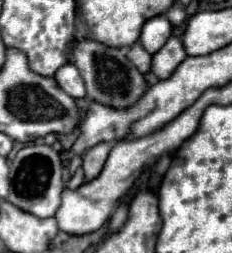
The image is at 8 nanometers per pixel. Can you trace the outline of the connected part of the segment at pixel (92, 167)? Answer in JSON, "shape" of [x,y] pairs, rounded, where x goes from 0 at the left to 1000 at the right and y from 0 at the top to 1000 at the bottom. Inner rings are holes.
{"shape":[[[418,565],[409,581],[392,581],[366,621],[358,621],[358,668],[366,668],[366,708],[401,708],[427,692],[427,676],[444,668],[444,644],[478,597],[487,565]]]}

